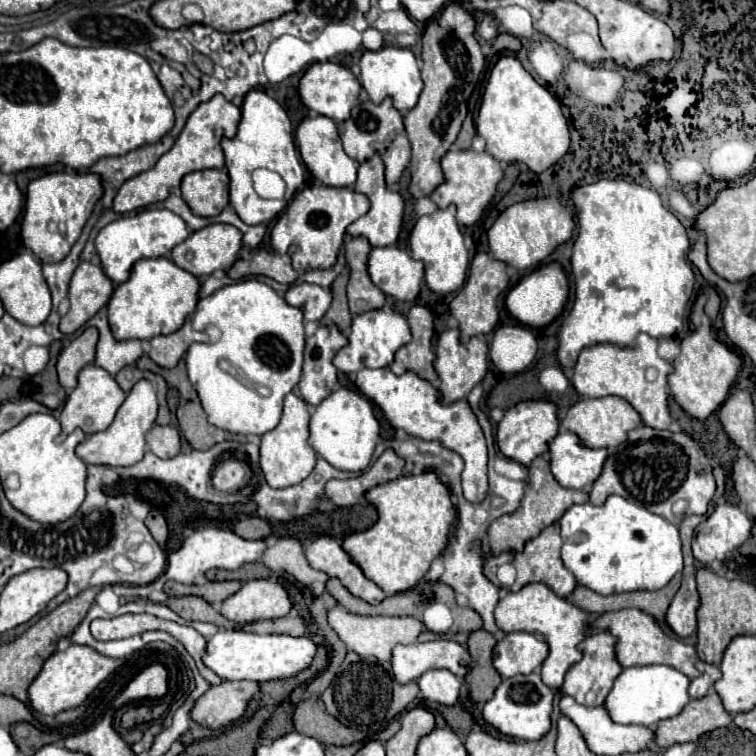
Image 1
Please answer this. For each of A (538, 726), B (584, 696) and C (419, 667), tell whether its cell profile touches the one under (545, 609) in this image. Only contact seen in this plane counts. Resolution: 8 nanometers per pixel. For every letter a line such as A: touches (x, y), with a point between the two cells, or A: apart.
A: touches (544, 682)
B: touches (574, 662)
C: apart

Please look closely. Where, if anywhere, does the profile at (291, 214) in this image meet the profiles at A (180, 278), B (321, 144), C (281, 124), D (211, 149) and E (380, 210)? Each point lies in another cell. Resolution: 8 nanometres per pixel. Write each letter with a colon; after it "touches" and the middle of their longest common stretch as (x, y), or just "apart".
A: apart
B: touches (333, 186)
C: touches (288, 203)
D: apart
E: touches (365, 213)

